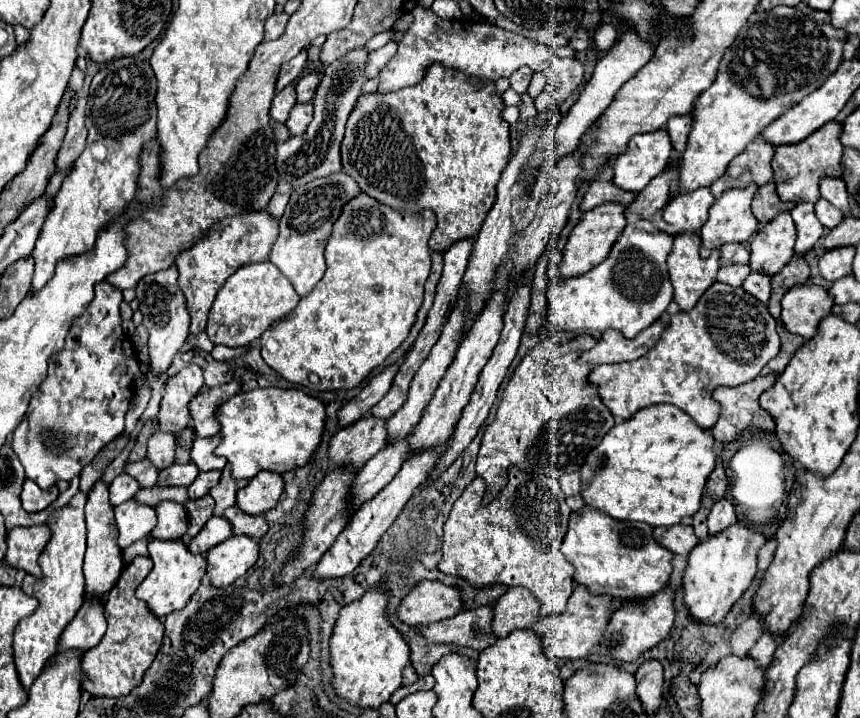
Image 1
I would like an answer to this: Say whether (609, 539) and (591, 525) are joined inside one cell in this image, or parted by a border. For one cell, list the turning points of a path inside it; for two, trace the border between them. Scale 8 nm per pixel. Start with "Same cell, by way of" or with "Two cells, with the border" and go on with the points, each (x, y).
Same cell, by way of (604, 527)

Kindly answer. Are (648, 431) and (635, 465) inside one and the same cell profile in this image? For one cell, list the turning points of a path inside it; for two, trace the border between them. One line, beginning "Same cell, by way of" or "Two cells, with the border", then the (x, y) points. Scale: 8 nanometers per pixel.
Same cell, by way of (637, 458)

